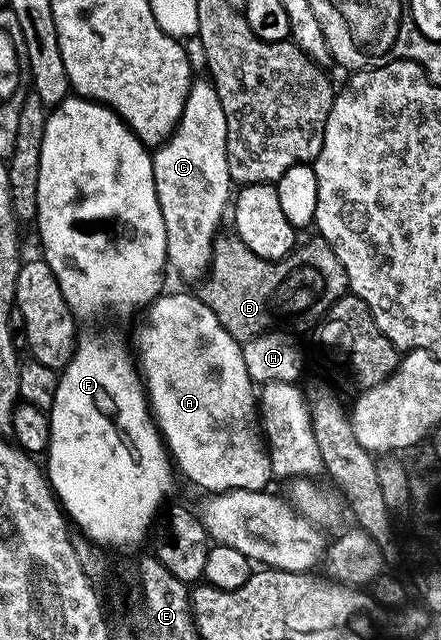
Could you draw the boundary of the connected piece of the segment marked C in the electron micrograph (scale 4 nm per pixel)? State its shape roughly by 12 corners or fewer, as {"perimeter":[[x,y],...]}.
{"perimeter":[[210,80],[151,166],[168,266],[198,282],[233,201]]}

